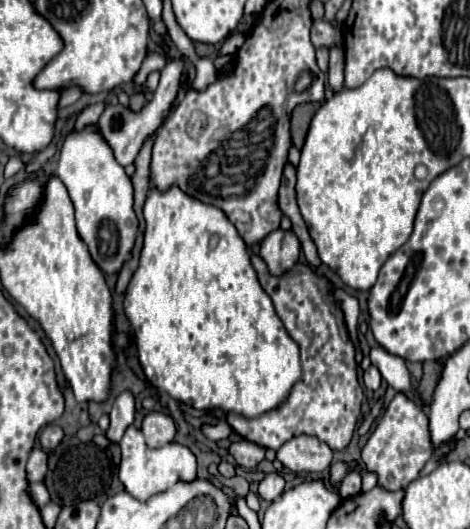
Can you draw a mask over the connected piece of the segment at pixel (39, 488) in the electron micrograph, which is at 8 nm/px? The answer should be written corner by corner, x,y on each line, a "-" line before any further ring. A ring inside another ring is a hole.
30,483
28,491
30,491
32,501
34,501
38,507
44,507
44,505
50,501
50,495
48,495
44,483

